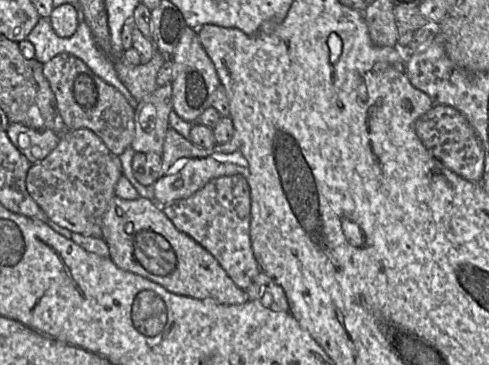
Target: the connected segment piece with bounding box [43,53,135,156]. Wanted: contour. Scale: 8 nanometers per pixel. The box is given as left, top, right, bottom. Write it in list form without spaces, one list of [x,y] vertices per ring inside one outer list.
[[[69,53],[58,54],[43,64],[43,74],[68,130],[91,130],[117,156],[131,145],[135,132],[135,109],[115,87],[97,76],[82,60]]]

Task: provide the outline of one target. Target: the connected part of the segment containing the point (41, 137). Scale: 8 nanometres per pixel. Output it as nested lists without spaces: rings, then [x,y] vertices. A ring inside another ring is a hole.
[[[10,123],[6,133],[12,144],[33,164],[46,158],[58,145],[60,136],[52,130],[34,130]]]

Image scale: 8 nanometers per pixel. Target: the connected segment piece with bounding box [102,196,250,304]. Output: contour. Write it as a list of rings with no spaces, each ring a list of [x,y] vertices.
[[[113,197],[103,215],[102,238],[108,245],[110,259],[118,268],[147,278],[169,292],[221,304],[244,304],[250,300],[218,261],[179,231],[154,200]]]

